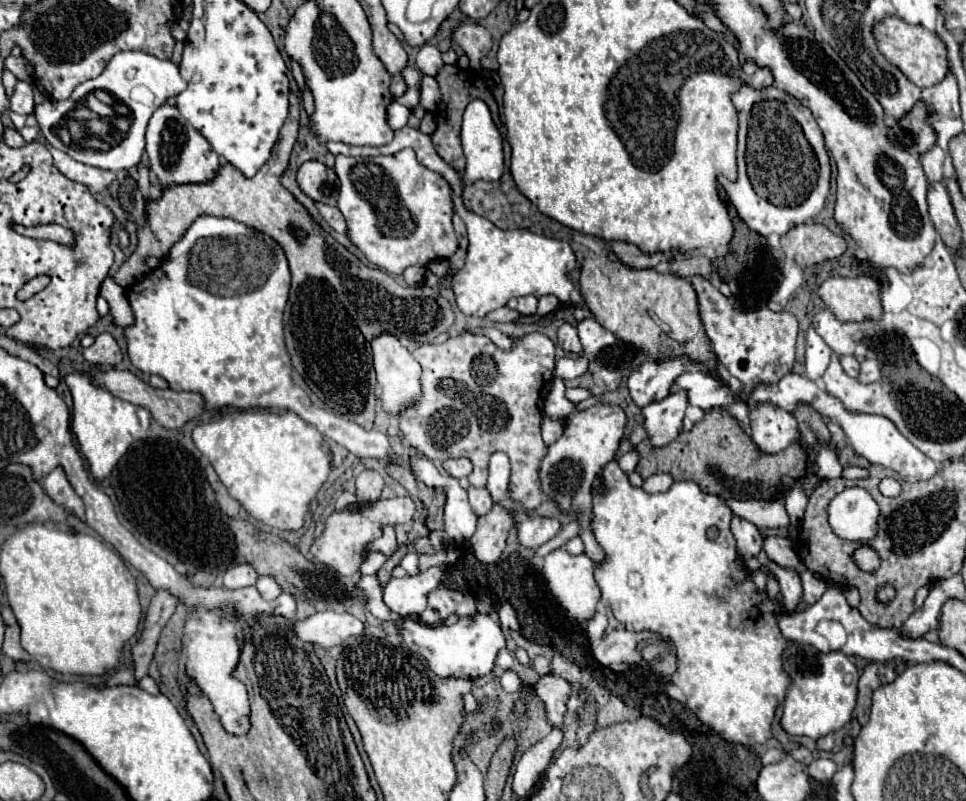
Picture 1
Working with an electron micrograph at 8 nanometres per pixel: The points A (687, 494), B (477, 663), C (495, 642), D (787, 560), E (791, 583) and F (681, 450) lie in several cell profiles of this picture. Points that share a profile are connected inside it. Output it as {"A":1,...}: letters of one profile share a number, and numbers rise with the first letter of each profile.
{"A":1,"B":2,"C":2,"D":3,"E":4,"F":5}

